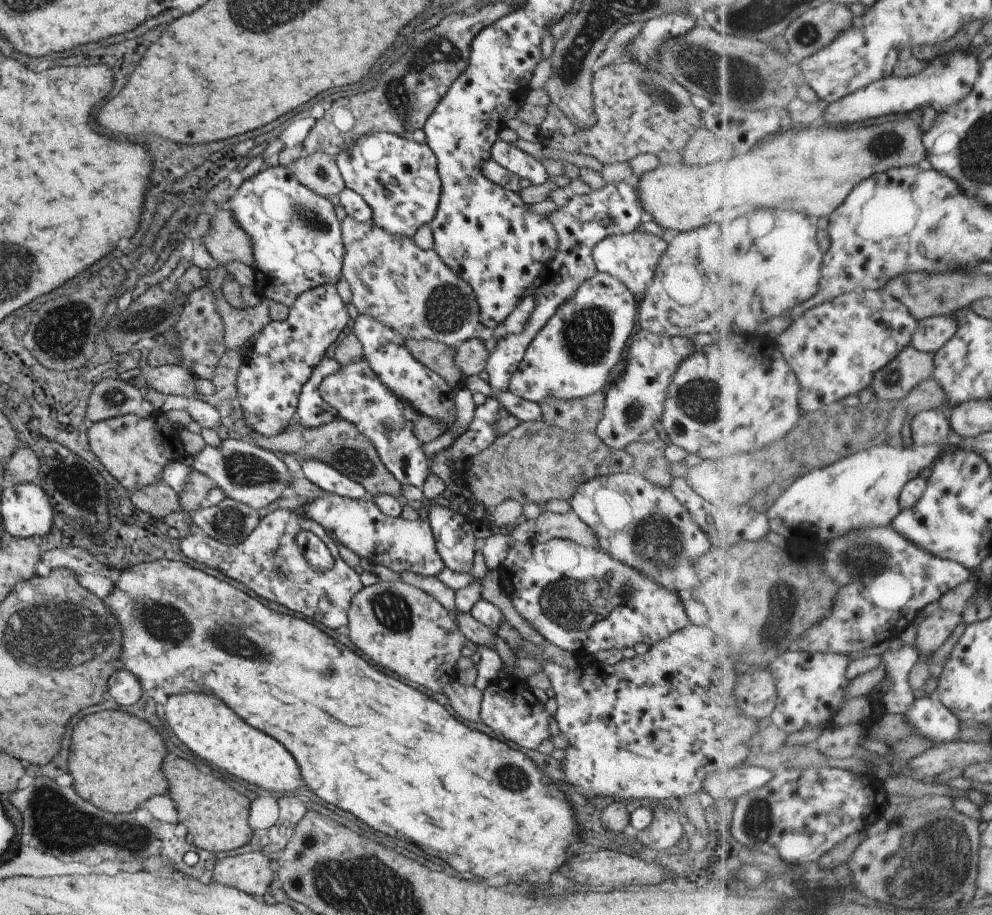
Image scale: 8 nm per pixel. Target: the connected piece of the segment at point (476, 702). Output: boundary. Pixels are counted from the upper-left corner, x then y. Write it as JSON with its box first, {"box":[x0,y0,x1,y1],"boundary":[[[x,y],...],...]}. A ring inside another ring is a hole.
{"box":[444,681,483,722],"boundary":[[[452,681],[444,685],[444,693],[450,699],[454,712],[468,722],[480,720],[481,698],[483,692],[475,685],[462,685],[459,681]]]}

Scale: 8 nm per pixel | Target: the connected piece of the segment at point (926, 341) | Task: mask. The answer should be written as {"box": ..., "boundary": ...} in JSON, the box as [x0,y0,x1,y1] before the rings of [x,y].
{"box":[913,315,960,353],"boundary":[[[940,315],[922,320],[913,346],[922,352],[938,353],[960,330],[958,320],[952,315]]]}

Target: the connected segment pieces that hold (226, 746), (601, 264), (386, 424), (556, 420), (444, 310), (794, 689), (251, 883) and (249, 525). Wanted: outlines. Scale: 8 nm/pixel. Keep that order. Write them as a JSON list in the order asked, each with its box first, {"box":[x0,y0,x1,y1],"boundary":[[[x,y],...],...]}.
[{"box":[166,692,302,792],"boundary":[[[186,692],[184,696],[170,696],[166,704],[166,720],[174,734],[196,754],[220,766],[246,782],[272,792],[292,792],[302,784],[300,768],[294,756],[274,738],[266,736],[248,722],[236,716],[218,696],[204,692]]]},{"box":[592,230,667,299],"boundary":[[[634,230],[631,233],[606,236],[596,244],[592,256],[598,273],[606,273],[621,280],[639,299],[645,288],[652,284],[658,262],[667,246],[658,236]]]},{"box":[319,357,430,488],"boundary":[[[364,357],[361,361],[342,365],[337,373],[327,376],[320,383],[319,393],[337,410],[340,418],[355,424],[372,441],[380,460],[400,484],[422,488],[430,467],[422,450],[423,443],[413,433],[413,422],[420,414],[378,380]]]},{"box":[537,389,605,431],"boundary":[[[600,389],[584,398],[558,401],[544,399],[537,402],[541,408],[541,420],[560,426],[566,431],[592,431],[603,415],[605,393]]]},{"box":[341,216,480,348],"boundary":[[[346,216],[341,222],[341,233],[345,248],[341,273],[350,285],[351,302],[360,315],[380,321],[404,340],[433,340],[454,348],[458,340],[473,338],[474,329],[480,323],[476,295],[465,280],[442,262],[434,249],[423,250],[413,238],[390,234],[384,228],[377,227],[372,219],[361,223]]]},{"box":[771,649,852,733],"boundary":[[[797,649],[795,652],[784,652],[776,664],[772,666],[772,673],[776,674],[780,666],[788,666],[778,674],[779,702],[771,723],[780,731],[787,733],[800,732],[803,728],[814,726],[820,730],[833,726],[830,716],[836,716],[846,704],[846,687],[851,680],[848,678],[848,666],[852,658],[842,653],[812,653]]]},{"box":[213,851,276,896],"boundary":[[[264,851],[222,857],[213,870],[216,883],[228,885],[242,892],[262,896],[276,879],[274,861]]]},{"box":[190,498,261,546],"boundary":[[[232,498],[211,507],[203,505],[190,516],[194,525],[228,546],[243,543],[261,520],[259,511]]]}]

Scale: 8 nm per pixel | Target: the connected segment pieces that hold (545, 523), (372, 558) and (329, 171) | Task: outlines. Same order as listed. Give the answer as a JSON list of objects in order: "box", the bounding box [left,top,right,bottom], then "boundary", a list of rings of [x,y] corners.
[{"box":[535,511,600,548],"boundary":[[[542,511],[535,520],[535,541],[540,543],[552,539],[568,539],[580,546],[588,548],[600,548],[598,538],[594,536],[592,528],[582,522],[574,511],[566,514],[554,514],[550,511]]]},{"box":[296,493,445,577],"boundary":[[[326,493],[309,502],[306,500],[304,508],[296,514],[321,524],[360,558],[366,558],[374,565],[385,565],[401,575],[412,571],[422,576],[437,577],[445,569],[442,558],[438,556],[429,521],[406,520],[401,516],[392,518],[384,514],[373,500],[351,499]]]},{"box":[288,153,346,197],"boundary":[[[326,153],[307,154],[288,167],[300,184],[321,197],[338,196],[346,188],[335,158]]]}]

